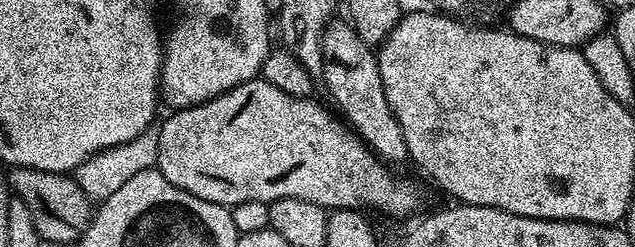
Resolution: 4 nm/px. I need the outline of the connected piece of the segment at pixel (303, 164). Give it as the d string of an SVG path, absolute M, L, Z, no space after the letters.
M260 76L199 106L176 109L172 113L175 115L165 119L163 127L157 130L157 168L169 184L201 200L228 208L245 204L245 200L269 203L282 198L296 198L309 200L309 204L326 206L328 211L376 210L379 214L392 214L395 218L413 213L419 206L418 184L407 178L394 178L387 171L390 169L368 150L367 143L354 129L348 128L334 113L331 115L321 103L315 101L314 97L289 96L289 92L273 88L273 84Z

